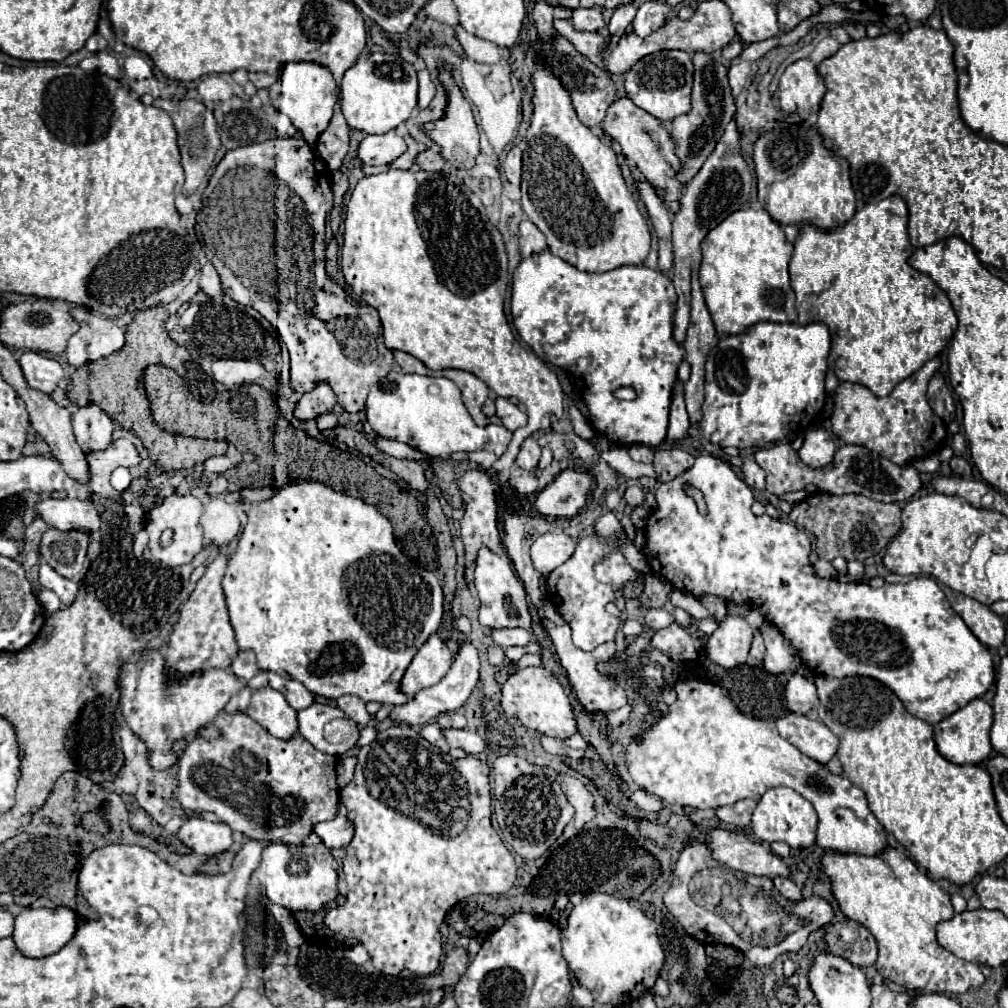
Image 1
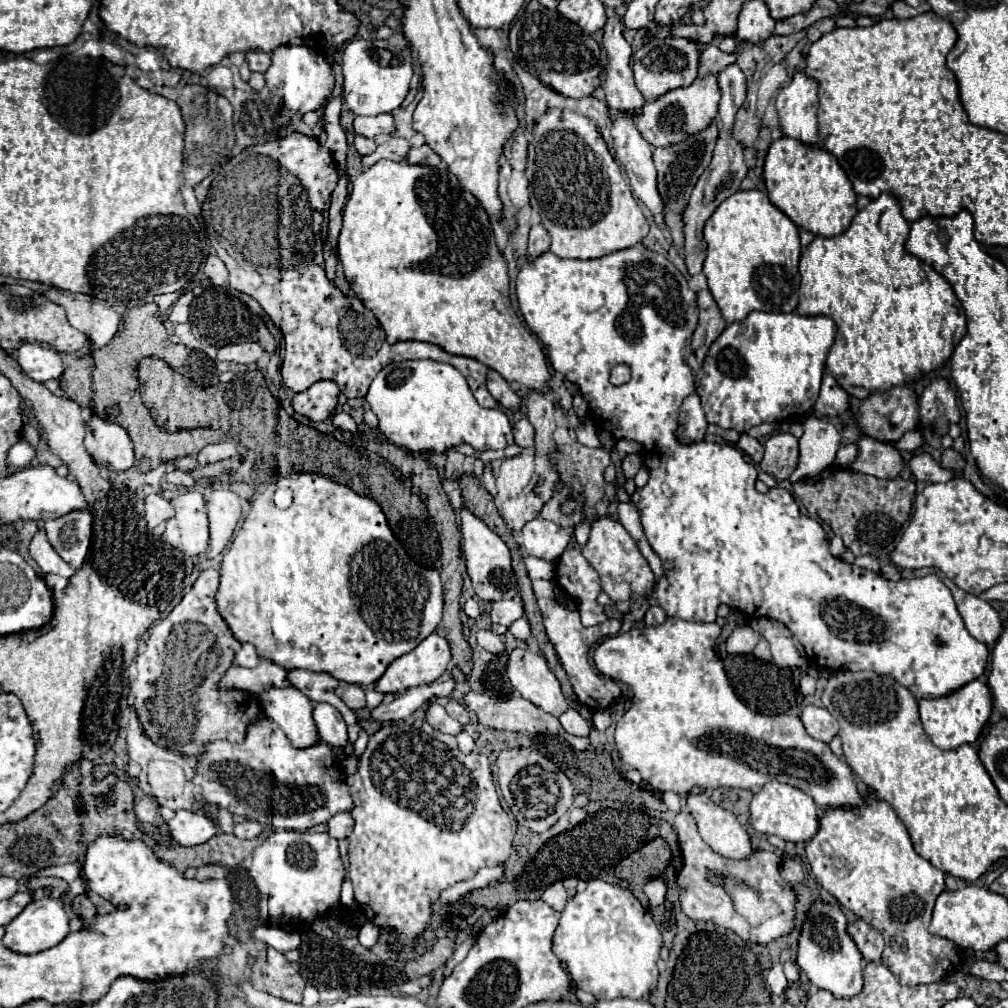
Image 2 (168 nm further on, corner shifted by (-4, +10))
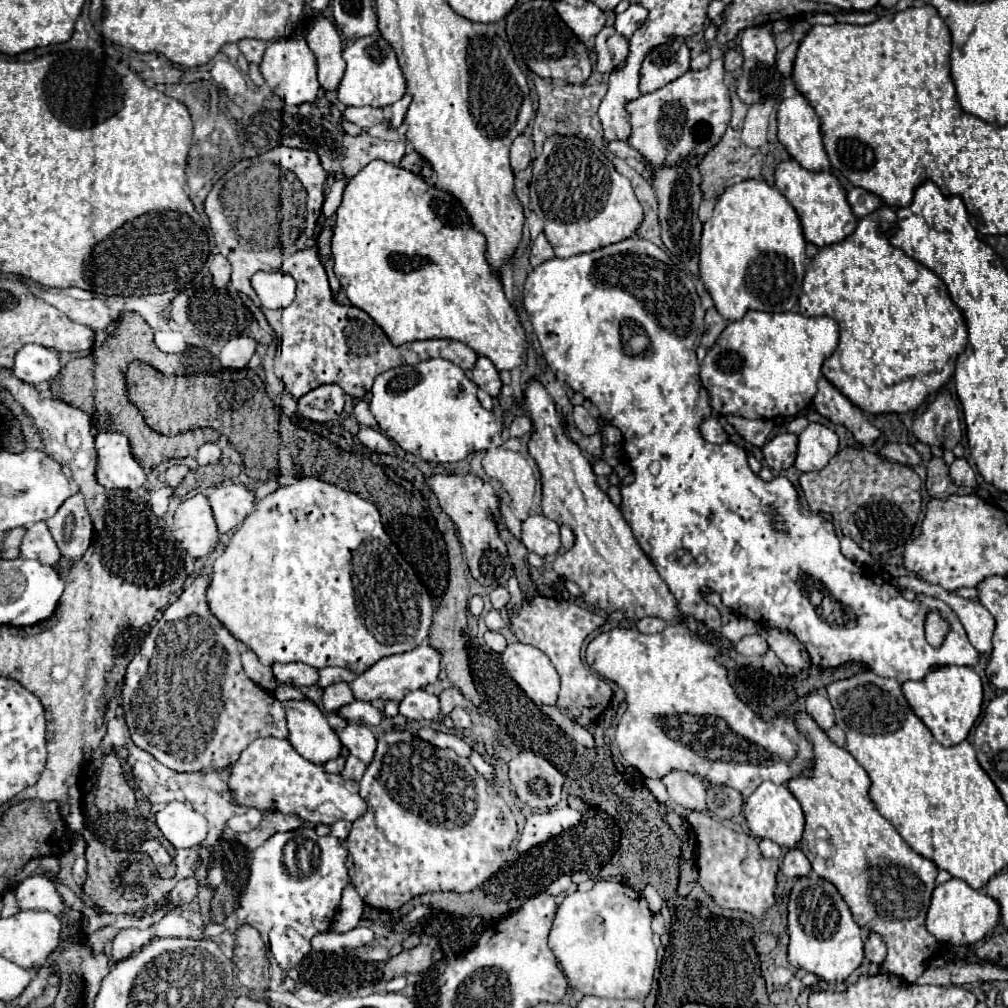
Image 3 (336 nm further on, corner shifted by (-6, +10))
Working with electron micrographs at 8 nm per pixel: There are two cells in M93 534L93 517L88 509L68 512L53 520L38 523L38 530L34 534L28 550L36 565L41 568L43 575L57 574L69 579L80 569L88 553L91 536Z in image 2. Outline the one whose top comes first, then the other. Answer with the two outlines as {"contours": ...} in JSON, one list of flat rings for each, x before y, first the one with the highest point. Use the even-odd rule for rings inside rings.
{"contours":[[[88,509,68,512,43,523,52,548,74,569,80,569,93,534,93,517]],[[43,521,38,523,38,530,28,546,30,556,36,561,36,565,41,568,43,575,57,574,57,576,63,576,64,579,69,579,75,574,75,569,52,548,43,523]]]}

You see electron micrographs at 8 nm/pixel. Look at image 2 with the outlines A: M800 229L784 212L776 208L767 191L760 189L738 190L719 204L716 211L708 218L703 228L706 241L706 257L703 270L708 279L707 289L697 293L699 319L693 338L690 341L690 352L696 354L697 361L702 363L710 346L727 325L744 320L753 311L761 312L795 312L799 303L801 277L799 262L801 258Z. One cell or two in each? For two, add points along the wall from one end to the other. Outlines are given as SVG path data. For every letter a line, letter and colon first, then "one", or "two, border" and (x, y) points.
A: two, border (707, 289), (717, 306), (727, 324)

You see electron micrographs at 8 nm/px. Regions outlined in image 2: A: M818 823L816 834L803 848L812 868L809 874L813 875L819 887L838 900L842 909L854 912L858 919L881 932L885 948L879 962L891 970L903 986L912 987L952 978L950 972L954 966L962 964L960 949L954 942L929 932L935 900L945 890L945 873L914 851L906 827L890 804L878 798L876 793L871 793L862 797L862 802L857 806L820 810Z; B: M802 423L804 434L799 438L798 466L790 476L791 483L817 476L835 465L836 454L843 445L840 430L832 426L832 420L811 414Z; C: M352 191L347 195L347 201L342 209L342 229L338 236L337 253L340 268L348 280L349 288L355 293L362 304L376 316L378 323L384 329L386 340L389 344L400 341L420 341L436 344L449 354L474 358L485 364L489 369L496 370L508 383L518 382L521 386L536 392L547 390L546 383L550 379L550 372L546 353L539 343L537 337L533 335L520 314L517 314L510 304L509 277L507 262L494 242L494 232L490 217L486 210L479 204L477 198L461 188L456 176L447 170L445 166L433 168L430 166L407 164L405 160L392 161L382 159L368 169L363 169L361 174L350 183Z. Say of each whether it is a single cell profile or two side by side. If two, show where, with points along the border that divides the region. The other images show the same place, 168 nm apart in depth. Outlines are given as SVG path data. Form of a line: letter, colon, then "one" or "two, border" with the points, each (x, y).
A: one
B: one
C: one

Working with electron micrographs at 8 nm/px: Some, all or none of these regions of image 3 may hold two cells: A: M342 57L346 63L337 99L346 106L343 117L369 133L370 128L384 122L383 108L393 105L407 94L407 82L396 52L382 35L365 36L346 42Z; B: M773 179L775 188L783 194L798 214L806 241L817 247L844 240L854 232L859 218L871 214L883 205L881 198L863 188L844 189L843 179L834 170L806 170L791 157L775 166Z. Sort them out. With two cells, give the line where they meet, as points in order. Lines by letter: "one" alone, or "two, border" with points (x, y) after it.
A: two, border (346, 107), (372, 105), (382, 108)
B: two, border (847, 190), (847, 202), (858, 218)

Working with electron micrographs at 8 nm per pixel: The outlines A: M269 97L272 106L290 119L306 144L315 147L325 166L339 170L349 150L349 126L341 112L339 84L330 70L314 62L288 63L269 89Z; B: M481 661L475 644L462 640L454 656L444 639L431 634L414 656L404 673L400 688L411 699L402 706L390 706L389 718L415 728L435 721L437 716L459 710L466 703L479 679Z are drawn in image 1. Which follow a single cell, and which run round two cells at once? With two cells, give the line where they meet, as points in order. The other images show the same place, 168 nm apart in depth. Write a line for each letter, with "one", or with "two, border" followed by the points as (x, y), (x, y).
A: two, border (339, 104), (334, 107), (329, 126), (319, 136), (315, 147)
B: two, border (454, 656), (450, 667), (436, 683), (420, 689), (411, 697)

